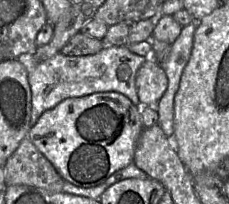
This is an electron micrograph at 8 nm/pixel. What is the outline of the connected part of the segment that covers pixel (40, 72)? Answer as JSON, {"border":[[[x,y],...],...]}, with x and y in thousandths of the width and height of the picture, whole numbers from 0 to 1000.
{"border":[[[459,225],[410,270],[288,275],[253,260],[192,304],[127,328],[140,613],[188,549],[266,495],[424,451],[520,451],[598,515],[611,490],[594,431],[594,363],[633,299],[638,279],[576,260],[555,225]]]}

